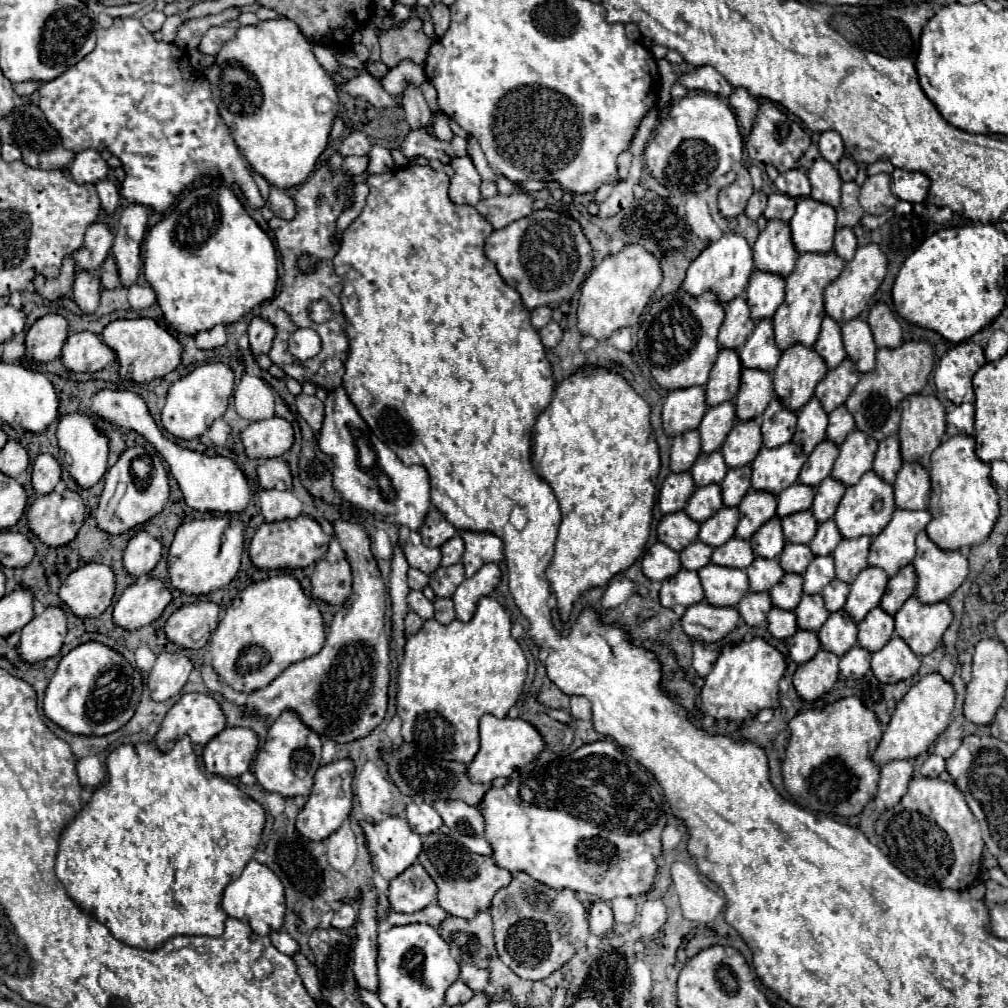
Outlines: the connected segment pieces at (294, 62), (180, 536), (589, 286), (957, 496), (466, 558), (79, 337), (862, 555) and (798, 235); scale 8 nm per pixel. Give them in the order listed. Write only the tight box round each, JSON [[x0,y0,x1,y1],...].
[[201,18,337,190],[167,514,245,596],[577,244,661,340],[927,434,999,550],[461,530,503,578],[61,332,115,372],[833,536,871,584],[789,198,835,254]]

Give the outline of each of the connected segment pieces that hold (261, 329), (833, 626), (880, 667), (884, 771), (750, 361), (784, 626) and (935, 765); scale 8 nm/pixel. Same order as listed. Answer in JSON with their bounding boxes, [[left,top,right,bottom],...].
[[247,316,275,356],[817,610,857,658],[871,636,919,684],[877,760,913,808],[739,320,781,372],[767,608,797,640],[921,754,945,778]]

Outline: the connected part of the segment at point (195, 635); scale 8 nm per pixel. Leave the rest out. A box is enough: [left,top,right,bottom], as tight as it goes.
[165,600,219,648]

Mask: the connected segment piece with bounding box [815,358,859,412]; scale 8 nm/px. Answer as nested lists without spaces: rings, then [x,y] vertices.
[[[845,358],[835,370],[829,370],[827,376],[817,384],[815,398],[819,398],[825,412],[831,412],[845,404],[847,396],[859,382],[859,372],[855,364]]]

